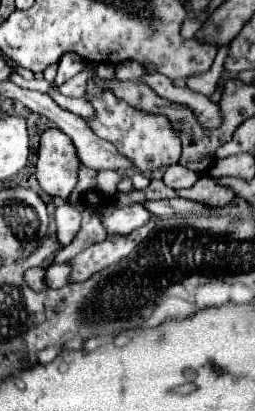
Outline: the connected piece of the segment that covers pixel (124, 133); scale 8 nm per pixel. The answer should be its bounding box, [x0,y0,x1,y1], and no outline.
[58,69,182,173]

